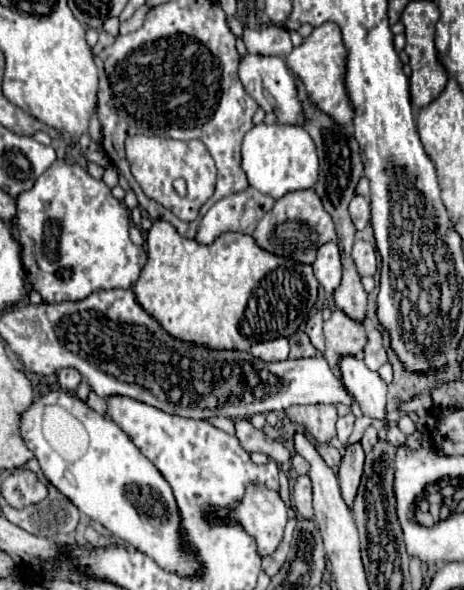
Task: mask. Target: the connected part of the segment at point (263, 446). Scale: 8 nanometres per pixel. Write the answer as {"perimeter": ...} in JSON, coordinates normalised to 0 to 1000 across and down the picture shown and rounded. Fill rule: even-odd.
{"perimeter":[[[509,712],[509,742],[517,746],[517,756],[530,766],[565,766],[599,786],[621,783],[629,773],[608,749],[578,742],[565,729],[552,729],[534,712]]]}

